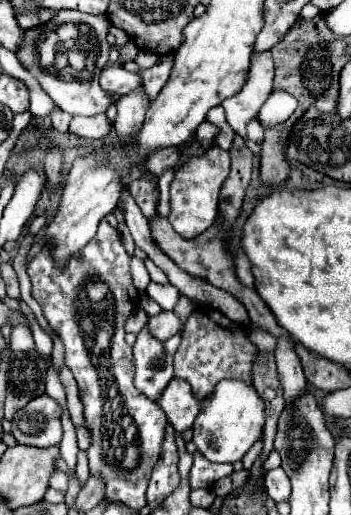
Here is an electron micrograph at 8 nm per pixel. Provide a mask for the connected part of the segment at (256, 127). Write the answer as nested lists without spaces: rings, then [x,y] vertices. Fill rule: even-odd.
[[[253,119],[248,123],[247,138],[255,142],[260,142],[264,138],[264,129],[257,119]]]

